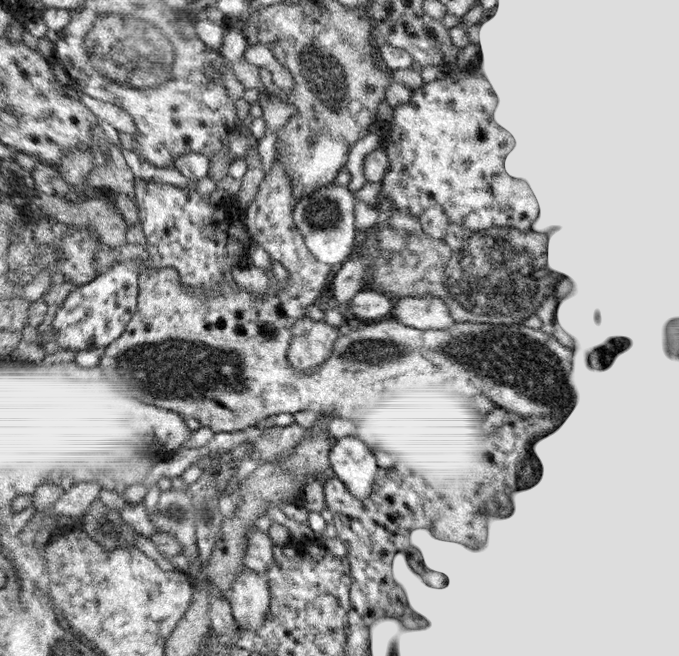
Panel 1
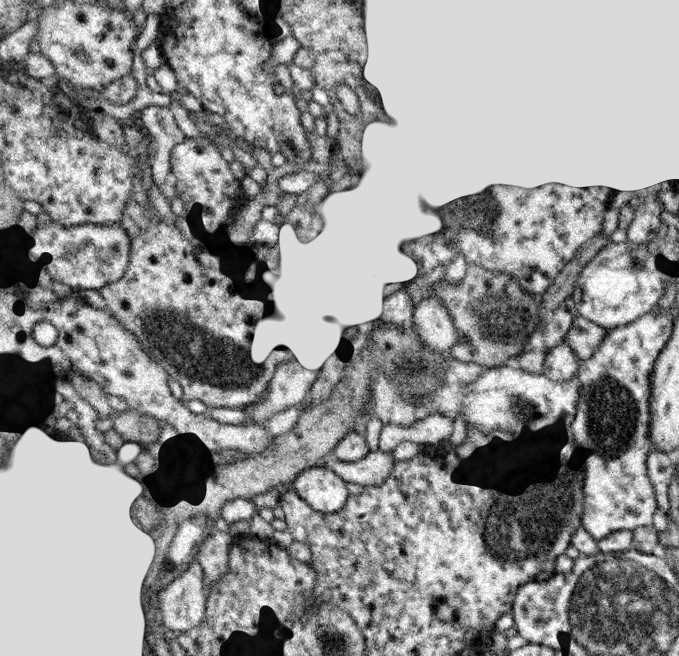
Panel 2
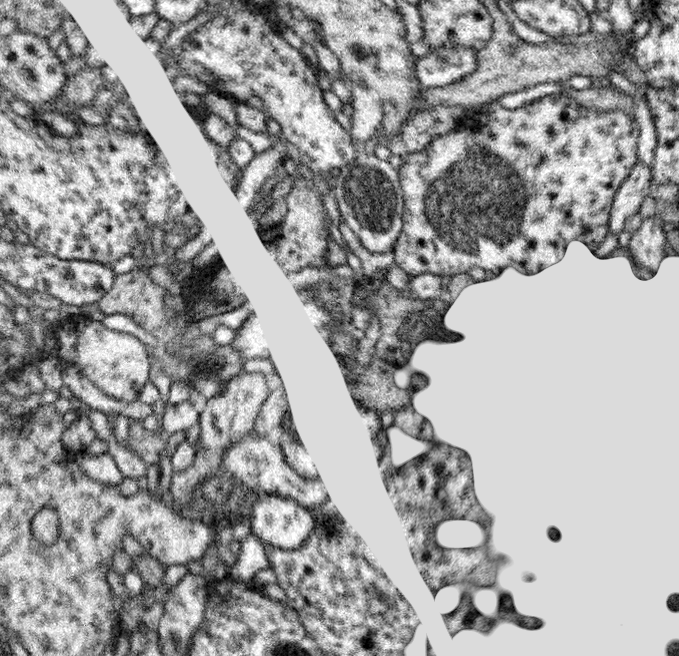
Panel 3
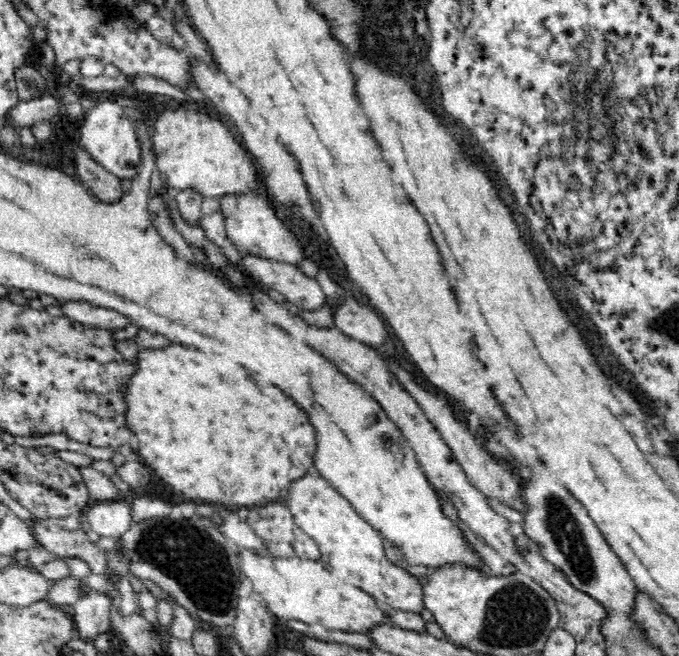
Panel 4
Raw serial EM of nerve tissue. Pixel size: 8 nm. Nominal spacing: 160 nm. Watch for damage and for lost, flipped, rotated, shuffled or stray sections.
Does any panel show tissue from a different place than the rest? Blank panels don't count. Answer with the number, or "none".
4

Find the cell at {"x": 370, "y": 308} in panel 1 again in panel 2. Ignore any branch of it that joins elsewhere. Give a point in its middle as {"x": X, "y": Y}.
{"x": 398, "y": 309}

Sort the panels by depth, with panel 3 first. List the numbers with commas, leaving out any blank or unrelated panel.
3, 2, 1

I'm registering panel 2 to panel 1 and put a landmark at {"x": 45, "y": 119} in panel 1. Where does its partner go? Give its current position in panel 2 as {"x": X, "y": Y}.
{"x": 109, "y": 67}

